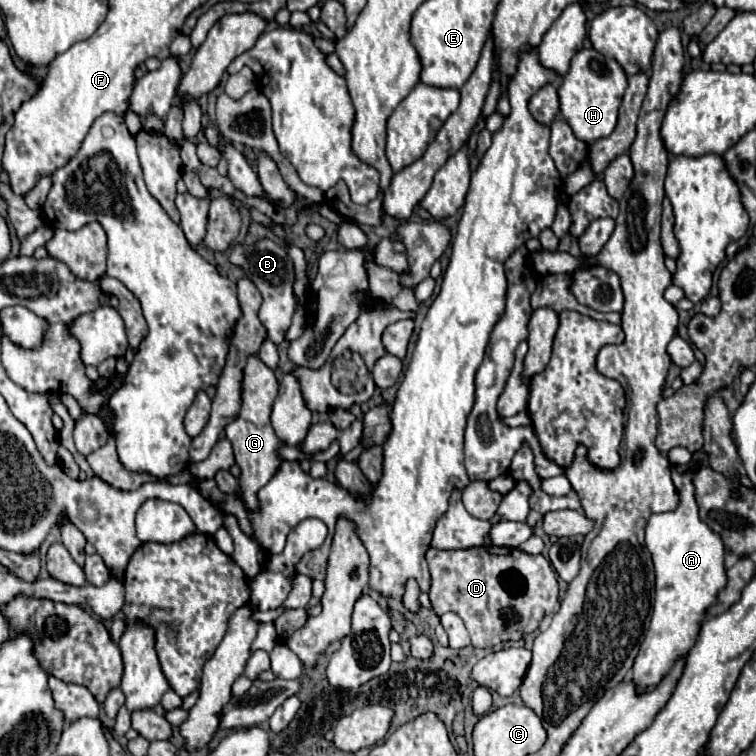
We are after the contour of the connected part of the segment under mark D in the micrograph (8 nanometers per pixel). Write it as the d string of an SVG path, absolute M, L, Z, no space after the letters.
M482 545L472 549L460 549L460 551L440 551L430 547L426 551L426 561L430 569L430 605L432 611L440 617L448 611L454 611L464 621L472 645L478 649L494 647L498 643L506 641L518 641L528 633L534 633L542 619L550 613L556 613L560 607L558 601L558 579L550 565L550 561L544 555L528 555L520 549L512 547L496 547L496 545Z

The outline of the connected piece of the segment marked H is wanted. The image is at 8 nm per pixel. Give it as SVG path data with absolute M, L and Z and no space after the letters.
M580 49L572 61L568 73L562 77L562 85L558 87L558 101L564 121L572 127L572 133L586 141L588 145L596 139L608 137L618 119L618 107L622 101L622 93L626 89L626 73L618 65L618 61L604 57L594 49Z

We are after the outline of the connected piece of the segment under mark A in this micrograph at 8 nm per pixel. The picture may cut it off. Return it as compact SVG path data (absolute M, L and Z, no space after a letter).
M674 465L672 481L680 497L678 507L668 513L652 515L646 525L646 549L650 551L654 563L656 591L650 627L632 665L632 683L636 685L638 693L654 689L664 675L668 675L674 663L686 657L696 643L700 623L708 607L716 601L718 591L726 585L724 545L720 535L698 517L692 469L688 465Z

